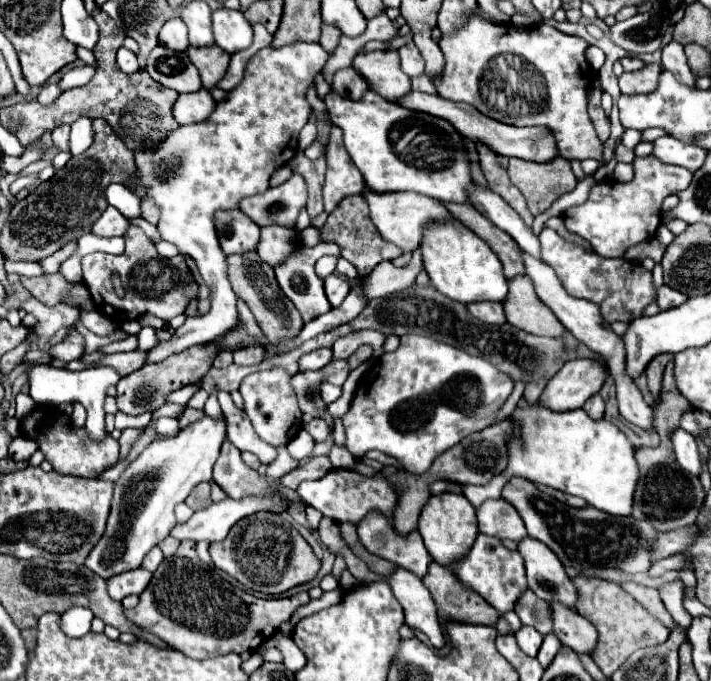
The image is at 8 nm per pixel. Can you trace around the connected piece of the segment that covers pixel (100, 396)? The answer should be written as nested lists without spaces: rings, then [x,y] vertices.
[[[39,364],[27,370],[29,376],[29,394],[35,402],[53,402],[53,404],[63,404],[63,402],[79,402],[87,410],[87,422],[85,422],[85,432],[93,442],[101,442],[107,436],[105,430],[105,412],[103,412],[103,400],[105,400],[105,388],[115,386],[117,380],[121,378],[113,368],[89,368],[83,372],[71,372],[67,368],[53,368],[49,364]]]

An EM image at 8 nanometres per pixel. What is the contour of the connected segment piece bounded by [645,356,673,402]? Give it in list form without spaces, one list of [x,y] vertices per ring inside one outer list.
[[[659,356],[659,358],[653,358],[645,370],[647,374],[647,384],[649,384],[649,392],[653,396],[653,400],[657,402],[659,400],[659,394],[661,394],[661,380],[663,380],[663,370],[665,370],[665,364],[671,360],[673,356]]]

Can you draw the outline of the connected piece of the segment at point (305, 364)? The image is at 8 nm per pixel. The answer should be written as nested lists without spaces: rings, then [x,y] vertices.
[[[321,348],[315,350],[311,354],[305,354],[299,360],[299,370],[319,370],[323,366],[327,366],[333,360],[333,350],[331,348]]]

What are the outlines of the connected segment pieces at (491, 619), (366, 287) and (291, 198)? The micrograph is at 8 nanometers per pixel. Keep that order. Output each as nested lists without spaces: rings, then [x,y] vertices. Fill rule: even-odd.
[[[433,562],[425,576],[425,586],[433,596],[441,624],[455,618],[469,624],[495,626],[499,620],[499,612],[489,608],[489,604],[485,604],[475,592],[465,590],[447,566]]]
[[[419,248],[413,250],[413,258],[397,268],[391,262],[381,262],[377,264],[377,268],[373,268],[373,272],[369,276],[363,278],[363,296],[365,300],[373,300],[373,298],[381,298],[393,292],[399,292],[401,288],[409,288],[409,284],[415,282],[415,276],[423,270],[423,260],[419,254]]]
[[[293,172],[293,176],[285,184],[269,188],[263,194],[243,198],[239,202],[239,210],[243,210],[257,226],[281,224],[291,228],[305,202],[307,202],[305,180],[301,174]]]

